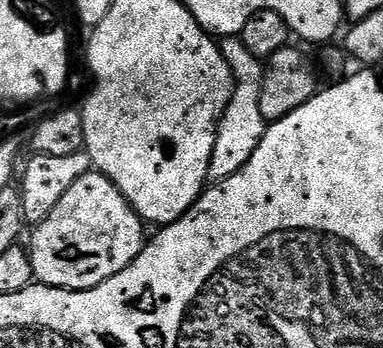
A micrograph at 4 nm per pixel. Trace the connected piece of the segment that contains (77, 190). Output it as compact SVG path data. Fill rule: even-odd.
M90 172L86 176L82 176L82 180L77 180L77 182L67 190L66 196L62 196L62 200L58 200L58 204L54 204L54 212L50 212L50 216L46 216L46 220L42 220L39 226L31 231L32 246L30 245L30 253L32 255L32 272L35 281L46 286L57 286L60 290L92 290L98 284L110 280L110 276L122 272L122 268L126 268L142 253L146 245L144 229L146 229L145 223L136 215L136 211L132 209L131 204L124 199L120 189L118 189L106 175L99 172Z

